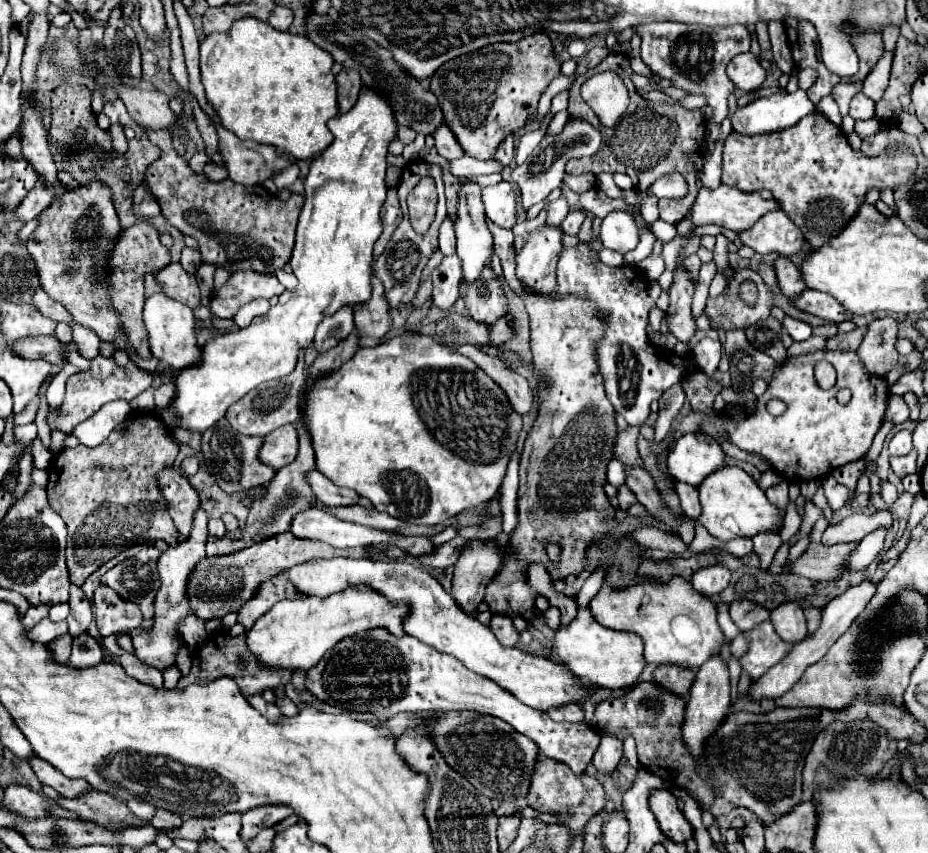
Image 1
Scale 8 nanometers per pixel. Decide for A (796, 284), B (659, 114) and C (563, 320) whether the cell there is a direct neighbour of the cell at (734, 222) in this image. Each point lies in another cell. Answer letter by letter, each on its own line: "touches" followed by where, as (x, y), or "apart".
A: apart
B: touches (695, 199)
C: apart

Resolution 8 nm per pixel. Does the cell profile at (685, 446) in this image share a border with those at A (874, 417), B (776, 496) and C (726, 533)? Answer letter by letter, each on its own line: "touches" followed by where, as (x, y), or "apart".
A: touches (683, 436)
B: apart
C: touches (710, 475)

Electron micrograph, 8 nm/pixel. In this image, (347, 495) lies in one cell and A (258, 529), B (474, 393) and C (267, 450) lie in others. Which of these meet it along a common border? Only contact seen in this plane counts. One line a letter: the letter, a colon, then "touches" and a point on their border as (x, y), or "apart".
A: touches (310, 485)
B: touches (337, 484)
C: apart

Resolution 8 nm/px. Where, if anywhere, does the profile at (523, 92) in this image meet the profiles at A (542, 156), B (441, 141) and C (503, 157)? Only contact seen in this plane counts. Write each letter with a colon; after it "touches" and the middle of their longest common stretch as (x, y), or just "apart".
A: apart
B: touches (456, 138)
C: touches (500, 143)

